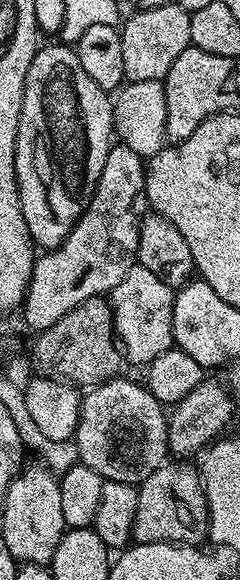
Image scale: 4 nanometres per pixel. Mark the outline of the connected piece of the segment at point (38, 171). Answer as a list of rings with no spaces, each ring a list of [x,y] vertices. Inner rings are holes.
[[[41,46],[34,61],[30,61],[16,138],[16,184],[20,190],[22,217],[26,217],[26,229],[30,229],[33,244],[40,249],[57,247],[70,229],[74,229],[92,199],[98,177],[102,177],[102,165],[106,165],[106,153],[114,142],[113,100],[109,92],[90,81],[71,46],[59,46]]]

